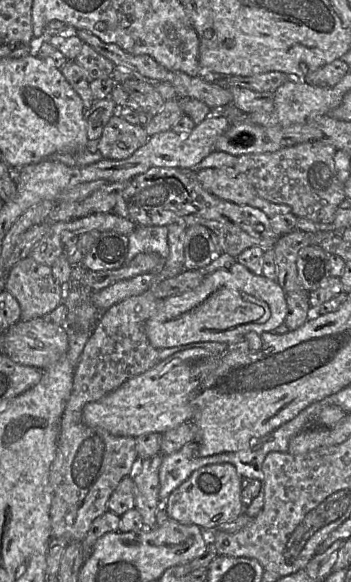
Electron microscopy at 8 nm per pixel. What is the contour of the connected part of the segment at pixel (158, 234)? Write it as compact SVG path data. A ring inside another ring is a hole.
M137 226L128 239L126 262L141 253L157 253L165 259L169 255L168 226Z

